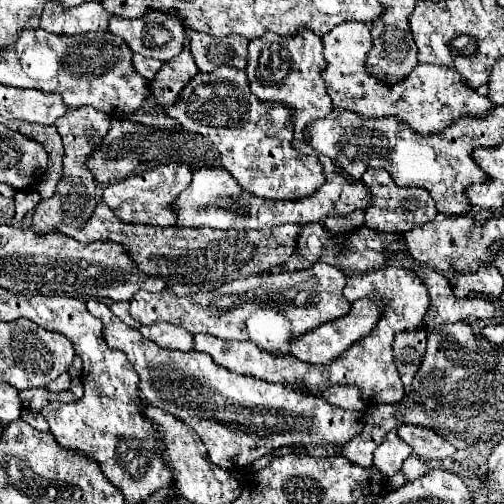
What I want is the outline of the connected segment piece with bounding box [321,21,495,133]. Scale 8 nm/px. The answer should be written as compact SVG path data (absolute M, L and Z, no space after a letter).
M347 21L323 35L323 55L327 65L321 77L335 107L355 111L363 117L395 115L419 133L443 131L453 119L463 115L483 117L495 107L487 97L467 87L463 77L449 67L417 65L411 75L399 83L379 83L379 79L373 79L375 75L367 75L367 55L371 47L371 29L365 23Z

